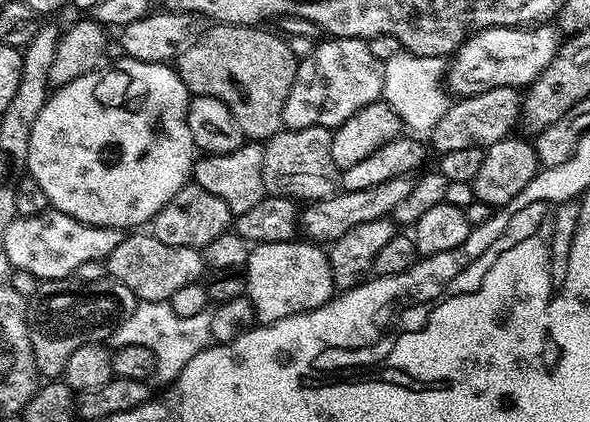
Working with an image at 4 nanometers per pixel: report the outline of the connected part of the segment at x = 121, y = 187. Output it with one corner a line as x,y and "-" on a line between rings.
125,58
115,61
111,66
113,68
101,66
82,78
74,78
74,82
55,89
49,95
48,101
42,106
42,114
38,114
38,119
34,121
34,130
30,130
30,150
26,172
34,178
34,182
38,182
38,186
42,186
49,205
55,211
90,226
136,230
151,222
158,214
158,210
162,210
162,206
166,206
166,202
170,202
170,198
174,198
174,194
178,194
178,190
182,190
182,186
192,180
194,145
190,126
187,125
190,93
175,67
168,64
151,64

